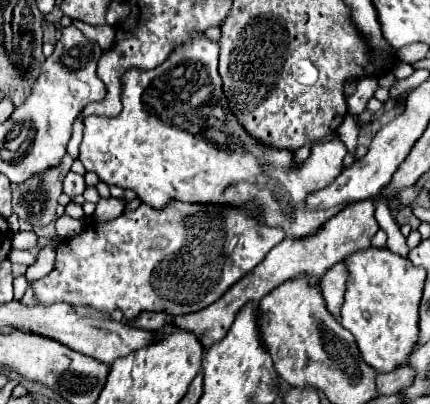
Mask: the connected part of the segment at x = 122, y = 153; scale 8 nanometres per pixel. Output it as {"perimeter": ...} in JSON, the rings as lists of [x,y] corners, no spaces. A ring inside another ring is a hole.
{"perimeter":[[[196,36],[192,40],[192,44],[184,44],[182,48],[176,48],[176,52],[158,68],[152,68],[152,70],[132,70],[132,72],[126,72],[124,74],[124,94],[122,94],[122,112],[114,118],[106,118],[106,116],[86,116],[84,118],[84,140],[80,144],[80,162],[84,164],[86,170],[90,172],[96,172],[100,176],[100,180],[104,180],[108,186],[120,186],[120,188],[130,188],[138,194],[138,198],[154,208],[162,208],[166,206],[166,202],[170,198],[176,198],[176,200],[182,200],[182,202],[204,202],[204,204],[230,204],[230,206],[244,206],[246,202],[250,206],[254,204],[260,204],[262,210],[264,210],[264,222],[268,226],[280,226],[286,230],[286,236],[308,236],[312,232],[316,232],[328,218],[332,218],[336,212],[342,210],[340,208],[332,208],[332,210],[326,210],[326,212],[306,212],[304,210],[304,196],[308,192],[314,192],[314,190],[320,190],[324,186],[328,186],[340,172],[342,172],[342,160],[344,156],[348,154],[348,148],[344,146],[342,140],[330,140],[330,142],[320,142],[320,144],[314,144],[312,146],[312,154],[308,156],[308,160],[302,164],[300,170],[290,170],[292,166],[292,158],[294,154],[292,152],[276,152],[276,148],[268,148],[268,146],[262,146],[258,144],[254,138],[250,138],[242,126],[238,124],[236,116],[230,112],[228,108],[228,102],[224,98],[224,92],[222,92],[222,80],[218,76],[218,44],[208,40],[206,36]]]}

